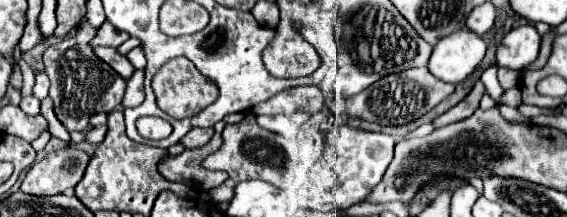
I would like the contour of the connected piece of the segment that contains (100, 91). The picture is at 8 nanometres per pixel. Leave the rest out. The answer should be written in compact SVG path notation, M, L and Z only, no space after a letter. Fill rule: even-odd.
M81 21L77 33L69 39L51 45L43 53L45 73L51 79L51 99L55 103L55 115L67 127L67 131L85 131L89 125L89 117L95 113L109 113L121 105L123 91L127 81L121 79L107 63L103 63L91 49L89 41L93 39L93 27L87 21ZM85 89L87 89L87 105L85 105Z

